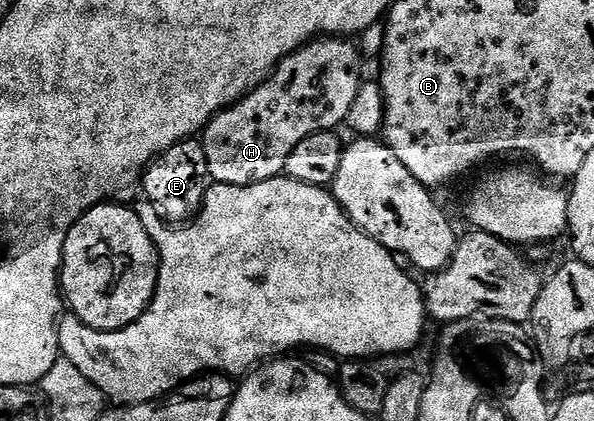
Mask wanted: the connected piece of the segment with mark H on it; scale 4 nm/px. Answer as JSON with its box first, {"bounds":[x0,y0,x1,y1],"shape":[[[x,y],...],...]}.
{"bounds":[201,35,365,185],"shape":[[[327,35],[322,39],[307,42],[307,44],[302,45],[296,53],[290,53],[290,55],[271,72],[270,77],[265,78],[247,97],[241,98],[236,105],[231,105],[228,109],[221,110],[220,113],[207,124],[207,128],[204,129],[201,134],[201,140],[203,142],[203,150],[205,151],[205,163],[209,163],[209,175],[214,184],[252,185],[253,183],[261,183],[265,179],[273,179],[274,177],[280,176],[280,174],[283,173],[283,168],[289,159],[289,155],[293,155],[293,147],[297,147],[297,143],[301,143],[301,139],[305,139],[309,135],[320,133],[326,129],[332,131],[338,130],[340,128],[338,125],[340,124],[340,126],[342,126],[344,122],[346,122],[353,101],[357,98],[359,86],[365,77],[363,76],[363,57],[359,54],[360,46],[358,44],[355,46],[351,41],[354,40]]]}

